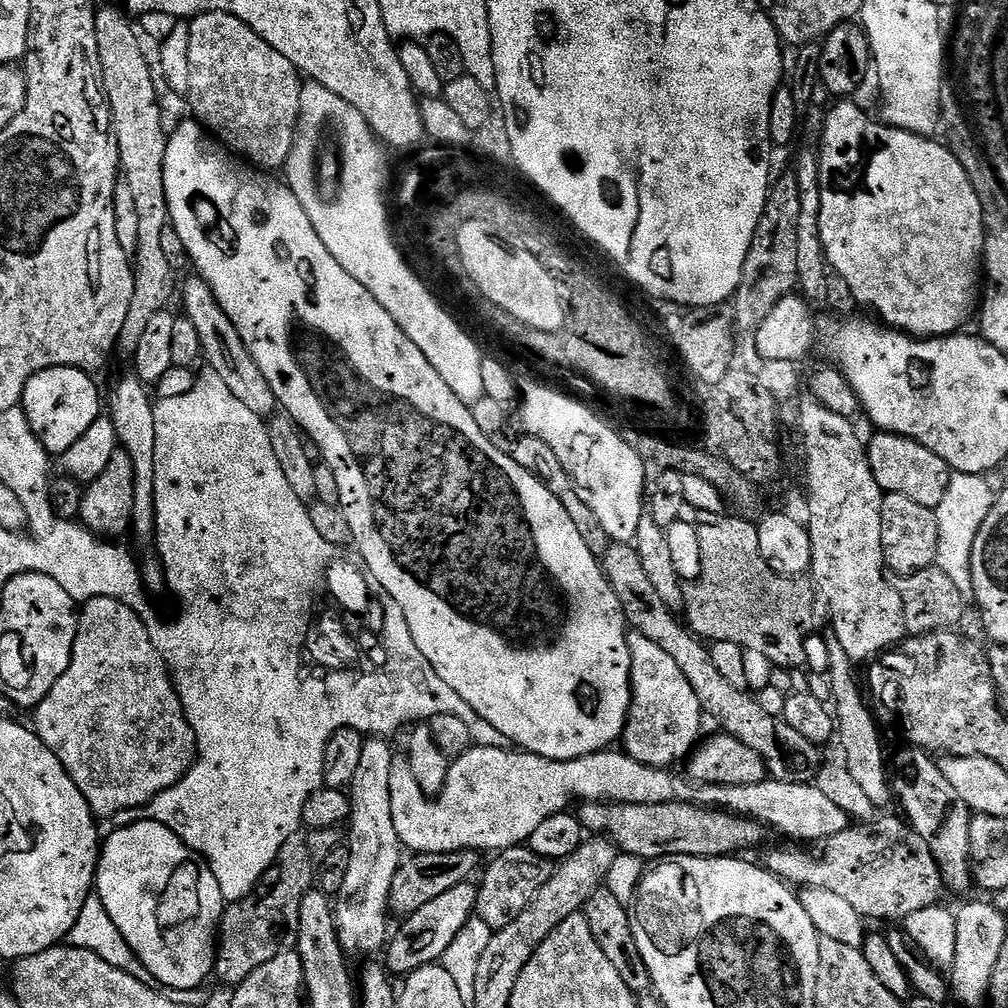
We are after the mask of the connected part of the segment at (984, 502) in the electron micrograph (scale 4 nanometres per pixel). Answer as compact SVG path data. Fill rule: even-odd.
M952 472L948 478L942 502L935 508L936 522L938 524L938 552L935 567L942 570L942 574L950 577L950 582L962 593L968 594L972 590L972 575L970 574L970 554L974 550L974 538L978 538L978 530L982 530L982 522L986 522L986 514L990 514L994 493L983 475L975 476L965 472Z

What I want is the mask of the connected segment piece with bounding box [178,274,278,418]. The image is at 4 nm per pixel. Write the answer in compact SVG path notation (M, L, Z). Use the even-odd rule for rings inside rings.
M192 274L181 288L179 285L178 300L179 296L184 303L183 315L194 326L194 330L198 330L200 351L206 364L208 360L207 367L218 374L218 378L222 378L222 383L232 391L234 398L238 398L238 402L244 403L249 410L254 410L254 414L271 417L278 408L274 390L270 390L270 382L266 382L262 370L258 370L258 362L250 358L250 350L242 342L234 322L230 322L230 318L214 298L208 283L200 275Z

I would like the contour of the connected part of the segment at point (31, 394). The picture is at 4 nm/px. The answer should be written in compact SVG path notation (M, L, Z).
M47 368L26 382L22 407L34 434L50 454L62 454L102 415L100 392L91 375L76 368Z

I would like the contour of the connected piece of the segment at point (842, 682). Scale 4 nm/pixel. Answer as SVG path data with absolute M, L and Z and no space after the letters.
M834 638L828 640L829 668L826 673L826 680L832 687L832 700L834 705L834 719L840 748L844 751L842 763L850 770L850 775L858 782L858 786L870 802L877 806L893 803L894 793L890 783L890 774L884 770L884 744L880 741L880 732L876 729L876 722L871 712L864 705L864 696L856 686L856 672L854 662L842 650L842 642Z

